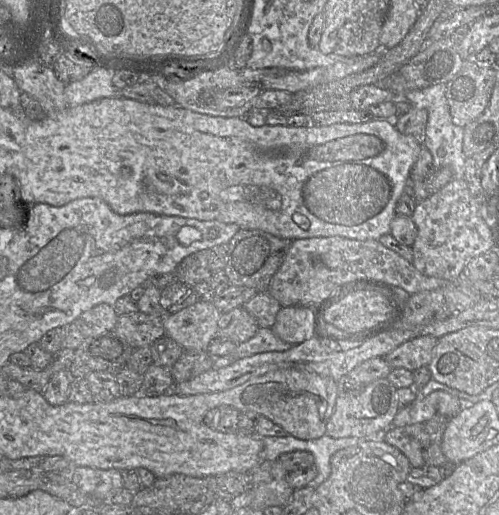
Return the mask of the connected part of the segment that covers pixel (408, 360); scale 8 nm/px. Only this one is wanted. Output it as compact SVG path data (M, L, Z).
M432 335L416 337L398 346L385 356L391 368L405 368L414 371L429 366L438 338Z

